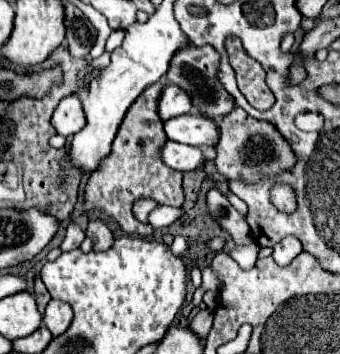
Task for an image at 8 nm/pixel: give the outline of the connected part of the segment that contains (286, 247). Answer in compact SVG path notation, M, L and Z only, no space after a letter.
M286 236L284 240L280 240L276 246L274 246L274 252L272 252L272 258L278 266L286 266L290 264L298 254L302 252L302 244L298 238L294 236Z

